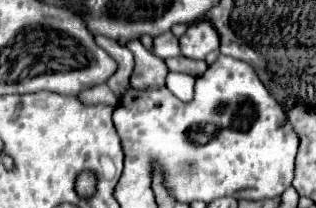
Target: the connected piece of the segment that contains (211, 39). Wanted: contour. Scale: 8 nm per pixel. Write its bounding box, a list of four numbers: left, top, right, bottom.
[179,18,219,60]

